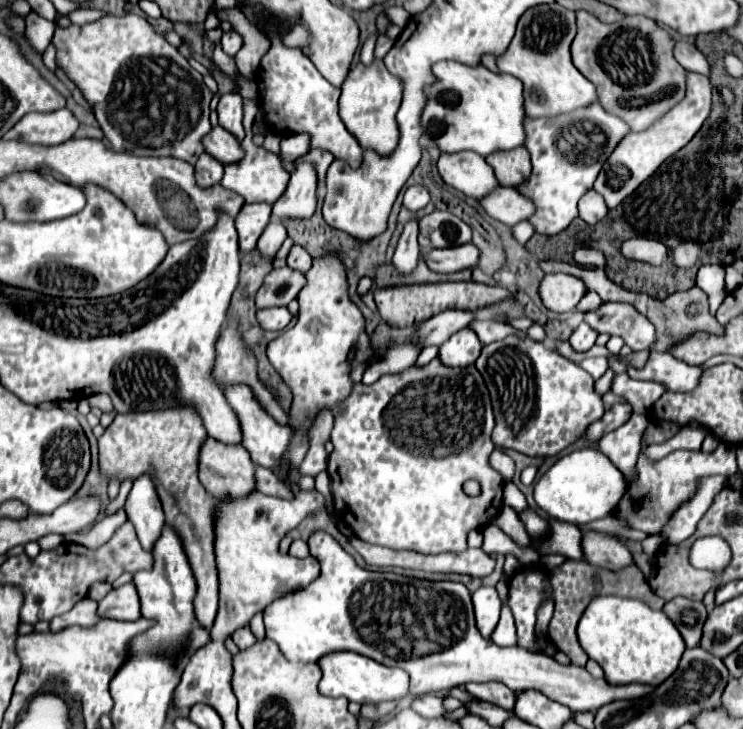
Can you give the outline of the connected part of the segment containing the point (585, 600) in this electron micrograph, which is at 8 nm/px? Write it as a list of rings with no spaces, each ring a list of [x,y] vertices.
[[[565,560],[561,566],[557,566],[551,572],[551,584],[553,584],[555,614],[549,622],[549,632],[547,634],[549,634],[551,642],[555,644],[555,648],[565,652],[569,656],[571,664],[577,664],[577,666],[585,666],[589,656],[581,648],[581,644],[577,640],[577,634],[575,634],[575,628],[577,628],[577,622],[579,622],[581,614],[585,612],[585,608],[589,606],[589,602],[593,598],[603,596],[603,594],[639,598],[639,600],[645,600],[645,604],[649,604],[651,608],[657,608],[657,610],[661,610],[663,604],[665,604],[665,600],[661,600],[657,594],[651,592],[645,574],[635,564],[631,564],[629,568],[621,568],[617,572],[609,572],[609,570],[587,564],[585,560]]]

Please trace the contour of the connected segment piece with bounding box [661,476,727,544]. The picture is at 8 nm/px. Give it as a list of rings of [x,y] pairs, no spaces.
[[[705,476],[705,480],[699,482],[697,492],[687,500],[687,504],[681,504],[681,508],[671,516],[665,530],[661,530],[661,536],[665,542],[679,544],[685,538],[689,538],[695,532],[697,522],[711,506],[715,494],[727,484],[725,476]]]

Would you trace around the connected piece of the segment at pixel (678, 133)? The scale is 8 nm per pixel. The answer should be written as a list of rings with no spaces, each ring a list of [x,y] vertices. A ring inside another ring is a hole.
[[[697,72],[687,74],[687,94],[681,100],[681,104],[675,104],[657,124],[651,124],[645,132],[629,132],[621,144],[611,152],[609,160],[605,162],[605,168],[601,168],[593,188],[605,198],[607,208],[615,208],[619,202],[623,202],[643,180],[647,180],[669,156],[679,152],[703,126],[705,118],[711,110],[711,84],[709,78]]]

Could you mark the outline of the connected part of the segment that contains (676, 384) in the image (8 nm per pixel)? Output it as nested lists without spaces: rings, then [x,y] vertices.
[[[651,352],[647,364],[641,370],[627,368],[627,374],[635,380],[647,380],[647,382],[659,382],[667,390],[673,392],[689,392],[697,386],[697,380],[701,376],[701,368],[693,368],[685,362],[679,362],[671,354],[665,352]]]

